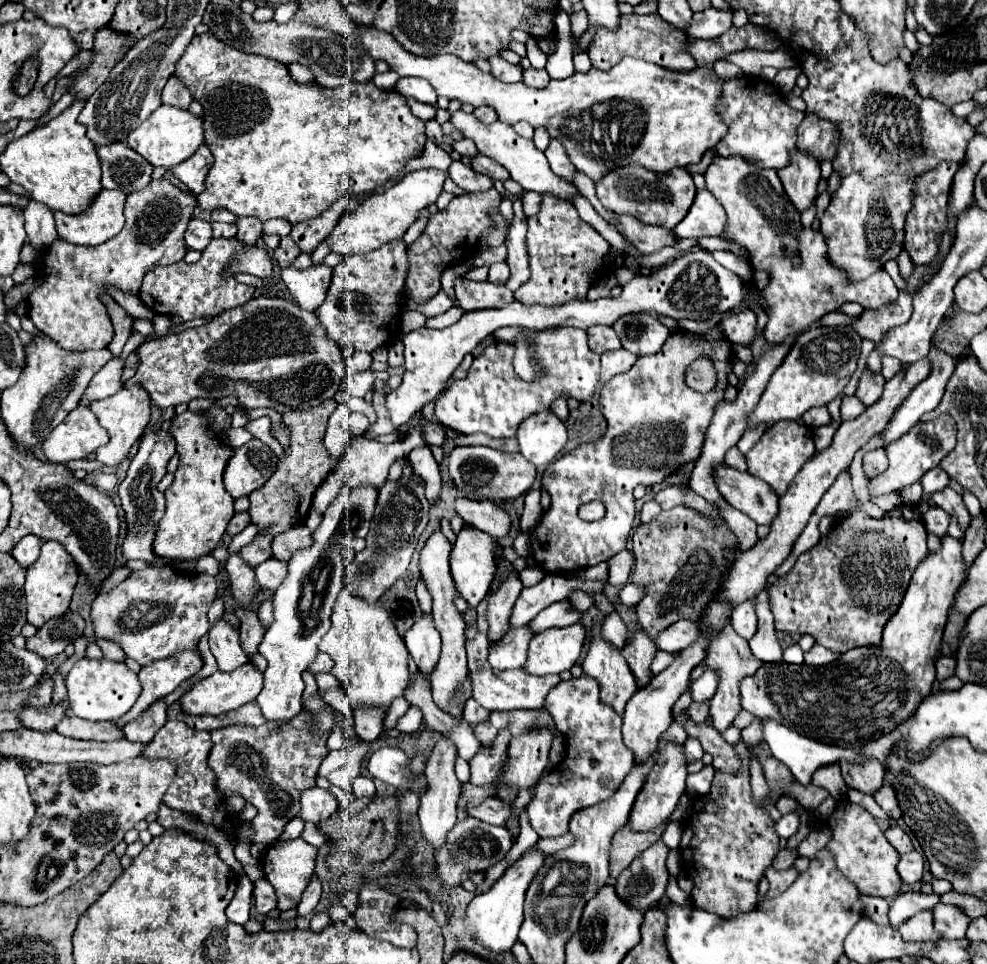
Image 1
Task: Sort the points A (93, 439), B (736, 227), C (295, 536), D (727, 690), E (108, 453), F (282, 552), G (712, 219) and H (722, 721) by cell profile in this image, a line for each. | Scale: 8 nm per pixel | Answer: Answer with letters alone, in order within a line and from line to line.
A
B
C F
D H
E
G

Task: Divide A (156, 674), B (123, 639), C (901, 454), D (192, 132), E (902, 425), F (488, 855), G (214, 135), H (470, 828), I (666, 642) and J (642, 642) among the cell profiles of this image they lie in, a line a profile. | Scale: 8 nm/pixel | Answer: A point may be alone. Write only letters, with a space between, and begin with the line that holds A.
A
B
C
D
E
F H
G
I
J

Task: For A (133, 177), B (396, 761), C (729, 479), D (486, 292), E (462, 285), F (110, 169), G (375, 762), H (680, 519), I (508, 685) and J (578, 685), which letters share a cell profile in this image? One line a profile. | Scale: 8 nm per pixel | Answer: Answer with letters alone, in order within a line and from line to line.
A F
B G
C
D E
H
I
J

